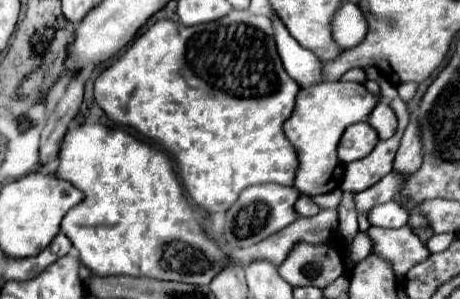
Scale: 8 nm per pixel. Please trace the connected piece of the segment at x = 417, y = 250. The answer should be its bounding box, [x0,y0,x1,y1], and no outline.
[369,227,431,275]

